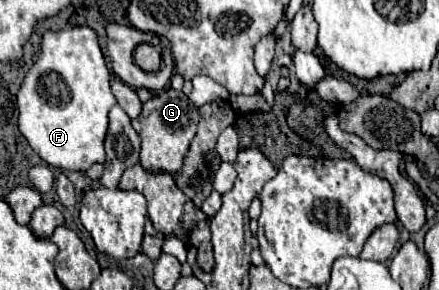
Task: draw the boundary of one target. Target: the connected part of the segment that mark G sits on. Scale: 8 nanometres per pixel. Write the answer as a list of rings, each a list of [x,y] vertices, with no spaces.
[[[164,89],[154,95],[150,101],[144,103],[140,117],[132,121],[134,129],[142,137],[142,151],[140,151],[140,165],[150,173],[170,173],[174,175],[182,167],[182,159],[190,147],[190,141],[196,135],[198,125],[198,107],[176,89]]]

